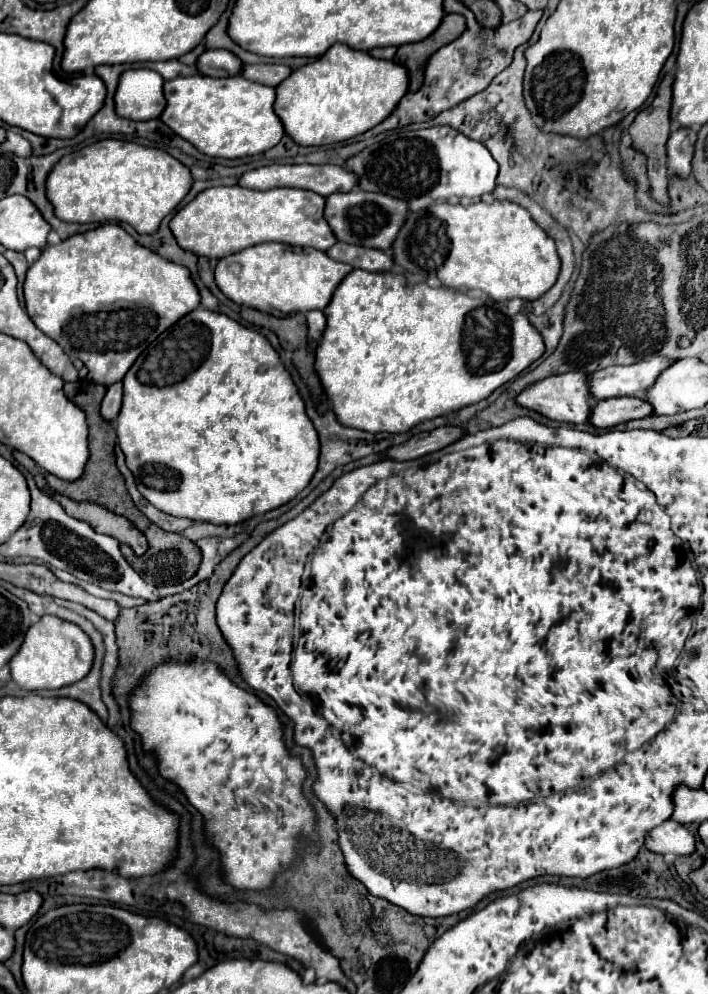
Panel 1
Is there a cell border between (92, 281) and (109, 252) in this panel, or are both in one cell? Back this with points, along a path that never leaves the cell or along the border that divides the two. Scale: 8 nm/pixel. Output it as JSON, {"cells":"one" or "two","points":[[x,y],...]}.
{"cells":"one","points":[[102,265]]}

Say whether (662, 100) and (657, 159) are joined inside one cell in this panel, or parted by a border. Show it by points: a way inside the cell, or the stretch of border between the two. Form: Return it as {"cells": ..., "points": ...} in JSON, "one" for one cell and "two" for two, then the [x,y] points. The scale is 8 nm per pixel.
{"cells":"one","points":[[652,130]]}

